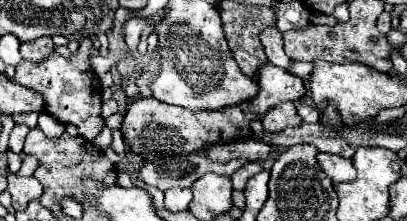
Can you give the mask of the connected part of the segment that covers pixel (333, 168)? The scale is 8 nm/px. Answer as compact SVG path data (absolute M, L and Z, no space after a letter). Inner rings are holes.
M319 154L317 162L321 166L321 170L327 174L327 178L333 180L333 184L337 182L351 182L353 178L357 178L355 174L355 166L351 160L339 156L339 154Z

